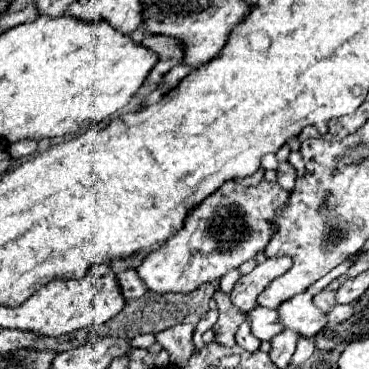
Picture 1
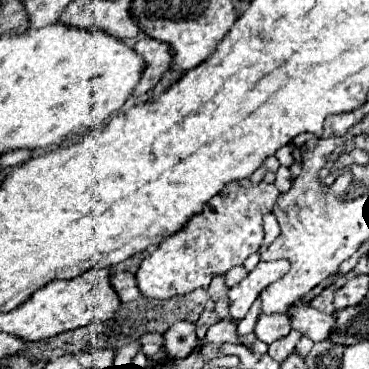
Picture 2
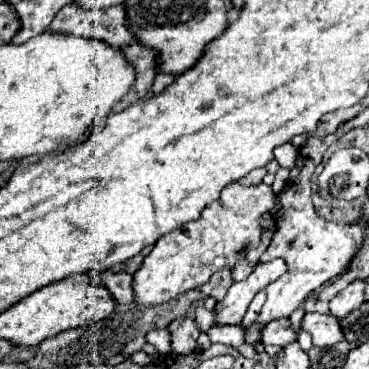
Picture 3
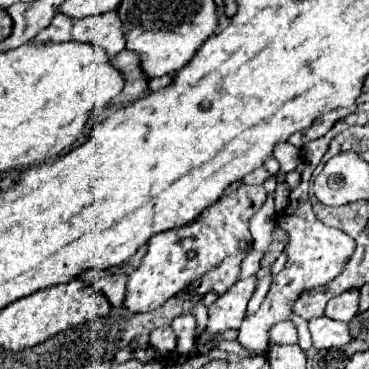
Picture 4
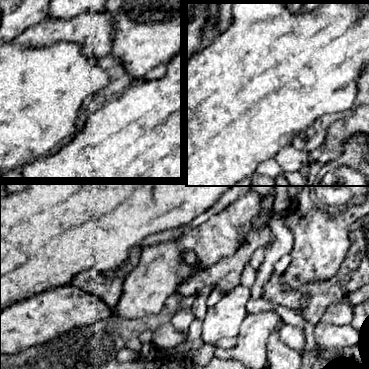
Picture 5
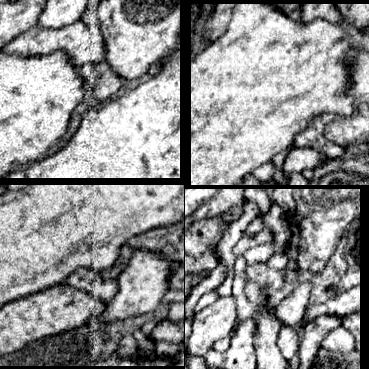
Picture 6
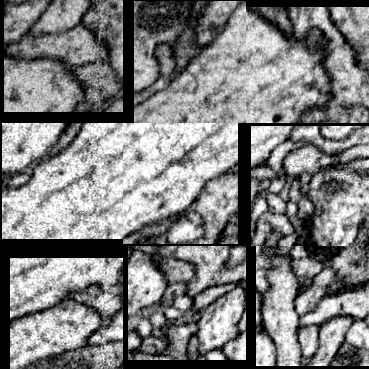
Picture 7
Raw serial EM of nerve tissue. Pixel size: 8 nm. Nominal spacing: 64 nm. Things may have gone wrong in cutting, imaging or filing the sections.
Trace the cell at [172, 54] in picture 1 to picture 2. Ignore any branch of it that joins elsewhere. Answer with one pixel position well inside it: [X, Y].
[156, 57]

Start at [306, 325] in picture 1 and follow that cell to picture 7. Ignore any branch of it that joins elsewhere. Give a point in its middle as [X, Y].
[361, 336]

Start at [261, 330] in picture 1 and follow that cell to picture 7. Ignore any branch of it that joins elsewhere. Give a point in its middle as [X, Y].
[309, 339]

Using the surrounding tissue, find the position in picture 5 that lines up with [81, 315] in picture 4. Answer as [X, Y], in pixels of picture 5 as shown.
[82, 315]

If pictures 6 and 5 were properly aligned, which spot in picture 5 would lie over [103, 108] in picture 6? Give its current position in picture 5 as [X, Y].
[103, 107]

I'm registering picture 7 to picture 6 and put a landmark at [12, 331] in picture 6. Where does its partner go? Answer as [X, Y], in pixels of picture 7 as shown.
[22, 345]

